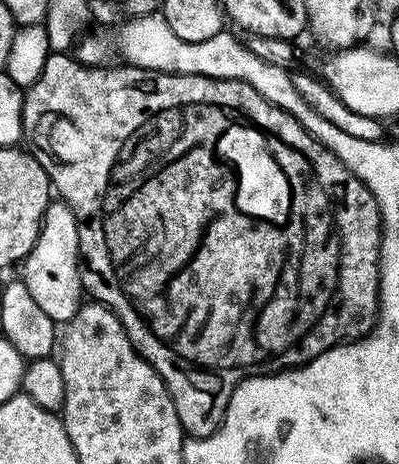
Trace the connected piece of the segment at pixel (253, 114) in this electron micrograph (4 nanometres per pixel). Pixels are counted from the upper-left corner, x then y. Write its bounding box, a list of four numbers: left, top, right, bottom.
[21,53,383,438]

